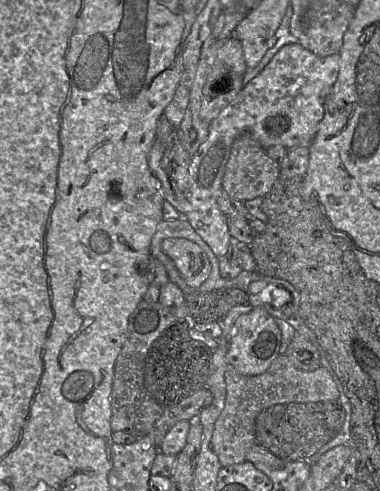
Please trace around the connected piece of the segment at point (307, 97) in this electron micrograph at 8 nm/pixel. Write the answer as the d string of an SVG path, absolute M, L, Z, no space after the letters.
M299 43L287 44L210 123L206 140L191 158L186 194L190 210L182 216L217 257L224 256L234 242L229 233L228 217L217 202L223 190L222 180L234 140L249 132L265 150L275 145L286 149L309 148L324 116L325 98L332 90L338 72L339 54L320 57Z

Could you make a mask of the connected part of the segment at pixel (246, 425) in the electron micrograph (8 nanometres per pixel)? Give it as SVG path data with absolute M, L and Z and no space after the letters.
M278 355L262 374L242 375L228 365L225 371L226 398L211 437L211 447L222 468L246 462L246 454L256 444L255 420L264 409L285 403L338 402L339 390L330 372L319 367L314 371L297 369L287 355Z

